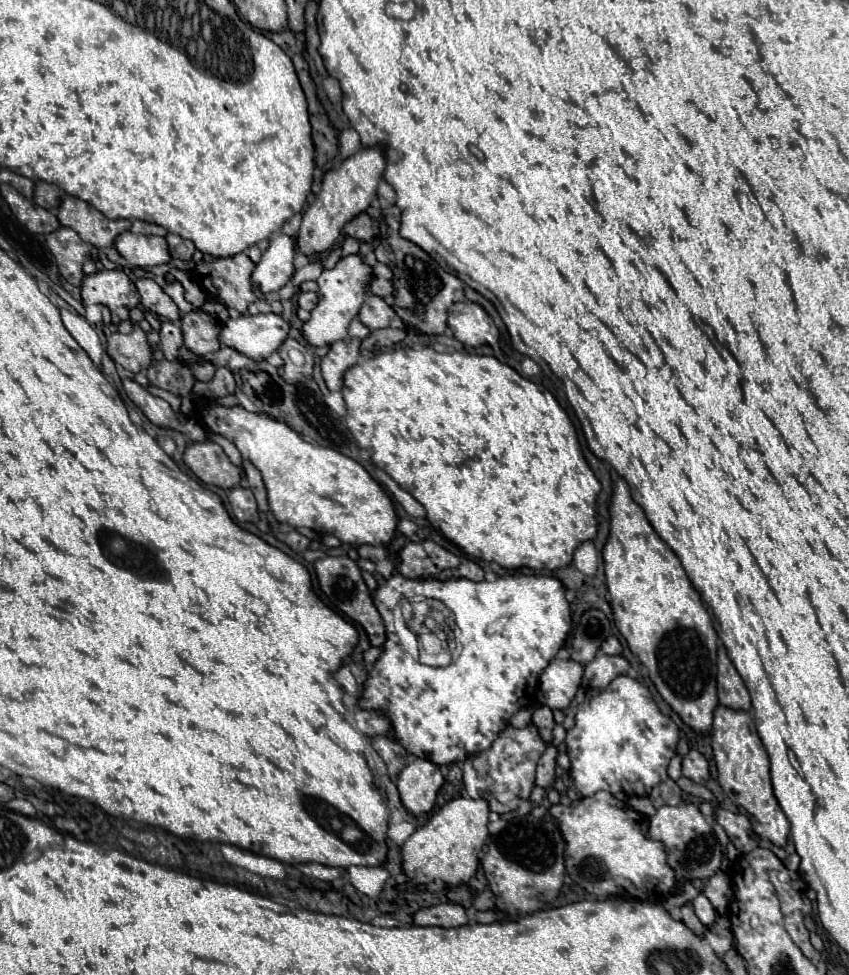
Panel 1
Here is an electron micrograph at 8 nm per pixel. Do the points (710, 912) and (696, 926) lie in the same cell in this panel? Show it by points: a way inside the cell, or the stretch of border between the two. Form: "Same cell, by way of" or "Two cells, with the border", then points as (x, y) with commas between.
Two cells, with the border (692, 900), (693, 908), (695, 909), (696, 915), (698, 916), (698, 919), (700, 919), (700, 921), (703, 923), (704, 927)

